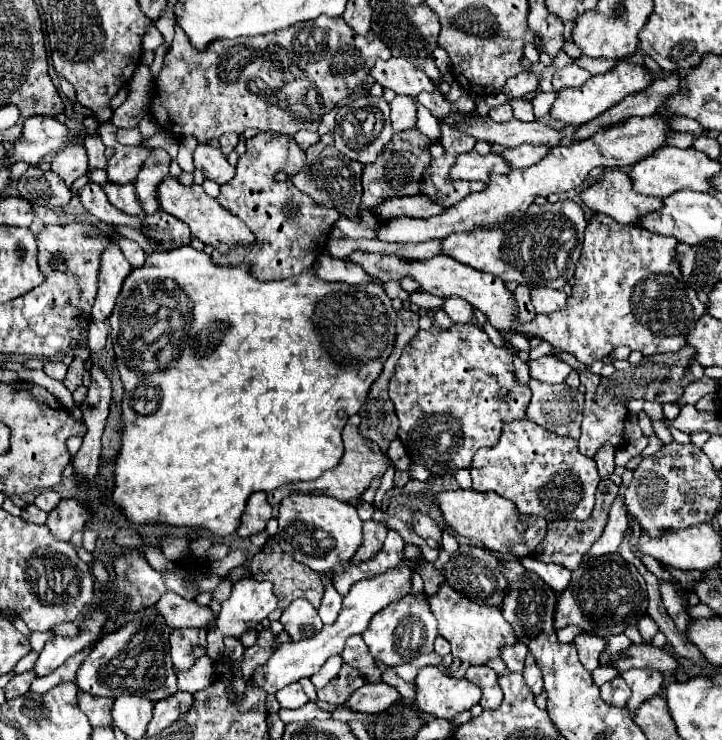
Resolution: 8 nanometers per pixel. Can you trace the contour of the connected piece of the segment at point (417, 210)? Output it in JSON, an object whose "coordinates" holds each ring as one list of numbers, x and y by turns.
{"coordinates":[[414,195,414,197,396,197,390,201,384,201,378,209,376,215,382,219,392,219,392,217,434,217,436,213,444,211,444,207,436,205,436,201,424,197,424,195]]}

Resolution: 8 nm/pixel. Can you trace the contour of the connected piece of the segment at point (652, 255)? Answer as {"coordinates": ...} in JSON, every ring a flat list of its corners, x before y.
{"coordinates":[[596,213,586,227,582,255,574,273,576,281,566,307,554,313,536,315,530,323,520,325,520,331,532,335,536,333,536,337,542,337,550,345,574,355,586,367,604,355,610,355,618,345,626,345,632,351,640,351,642,355,682,349,684,337,688,337,688,329,696,325,706,307,700,303,696,291,686,285,680,273,676,245,678,241,674,237,648,233,648,229,638,229,638,225,618,225,610,217]]}

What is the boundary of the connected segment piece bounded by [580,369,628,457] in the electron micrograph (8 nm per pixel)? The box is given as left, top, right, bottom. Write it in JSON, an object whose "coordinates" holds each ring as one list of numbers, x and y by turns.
{"coordinates":[[590,369,580,371,580,381,586,387,580,453,586,457,594,457,596,451,604,445,612,445,618,451,624,445,624,421,628,417,626,403,600,407,594,401,594,395,598,385,602,383,602,377,594,375]]}

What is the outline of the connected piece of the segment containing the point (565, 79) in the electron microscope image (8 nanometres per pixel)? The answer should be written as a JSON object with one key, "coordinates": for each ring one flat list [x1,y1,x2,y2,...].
{"coordinates":[[572,63,572,65,566,65,562,69,556,69,552,85,554,85,554,91,560,91,562,87,580,87,590,77,592,77,590,71,586,71,586,69,578,67,576,63]]}

